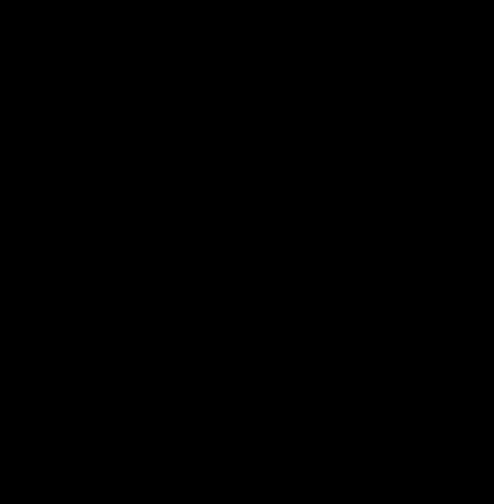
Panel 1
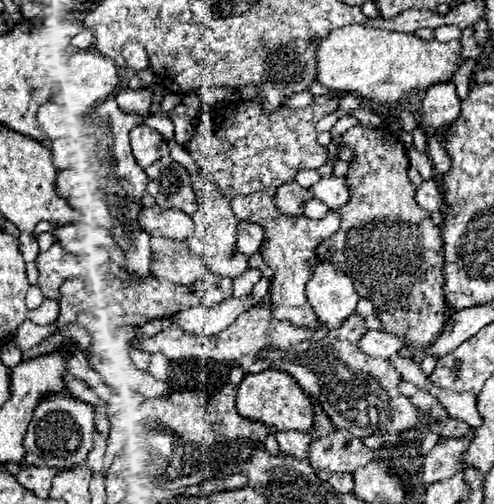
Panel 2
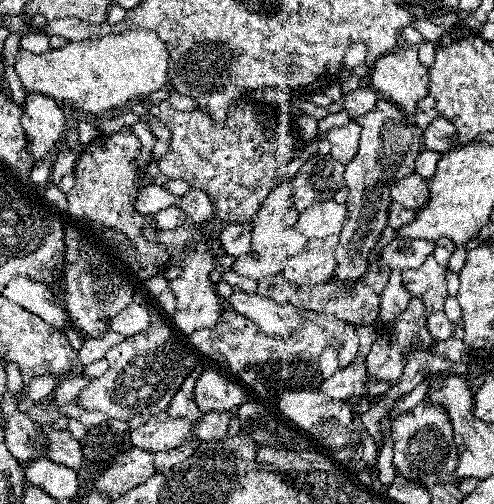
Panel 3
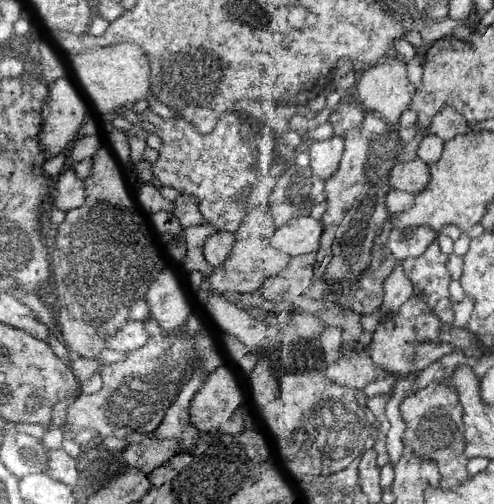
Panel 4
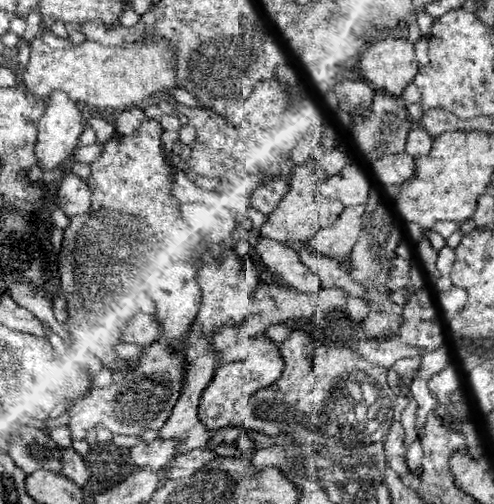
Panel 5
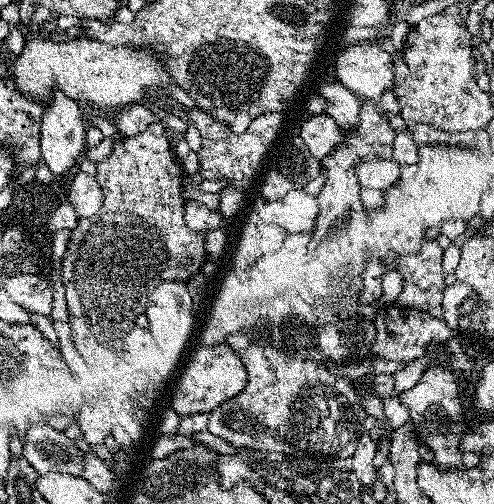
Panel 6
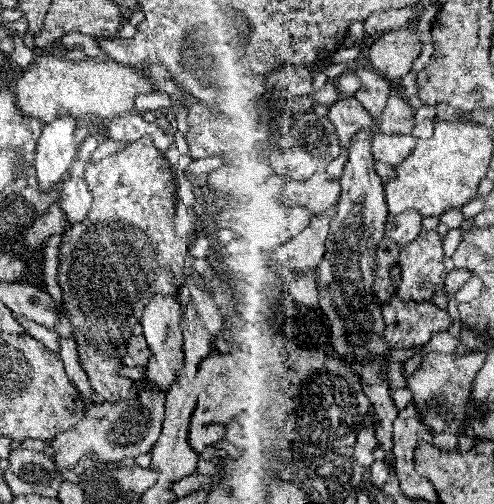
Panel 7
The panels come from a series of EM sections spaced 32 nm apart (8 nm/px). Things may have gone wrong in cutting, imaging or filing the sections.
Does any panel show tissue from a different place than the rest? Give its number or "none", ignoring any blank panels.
none

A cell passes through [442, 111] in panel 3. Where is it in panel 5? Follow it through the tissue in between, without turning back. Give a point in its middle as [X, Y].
[459, 78]

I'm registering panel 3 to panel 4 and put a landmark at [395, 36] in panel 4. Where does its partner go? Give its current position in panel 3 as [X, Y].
[407, 24]

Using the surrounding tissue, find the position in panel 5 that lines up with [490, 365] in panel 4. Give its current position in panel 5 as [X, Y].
[476, 364]

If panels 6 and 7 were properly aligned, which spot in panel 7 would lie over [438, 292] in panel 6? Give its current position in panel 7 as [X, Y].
[439, 279]

